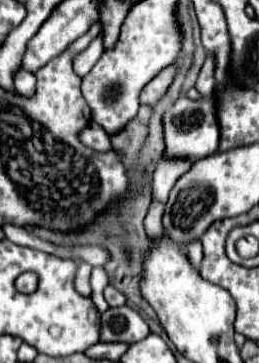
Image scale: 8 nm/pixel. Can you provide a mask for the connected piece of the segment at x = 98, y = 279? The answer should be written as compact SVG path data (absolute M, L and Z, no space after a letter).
M94 268L92 270L92 278L90 278L90 284L92 284L92 300L96 304L96 308L100 312L104 312L108 308L106 300L104 300L104 288L108 286L108 276L104 272L104 268Z

